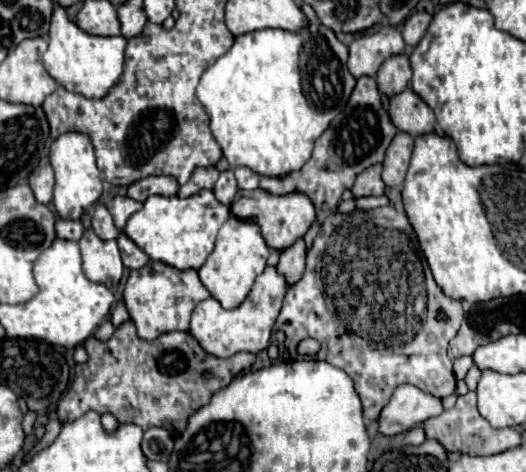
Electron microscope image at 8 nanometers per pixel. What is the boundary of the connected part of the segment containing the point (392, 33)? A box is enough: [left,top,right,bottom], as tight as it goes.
[348,22,404,78]

